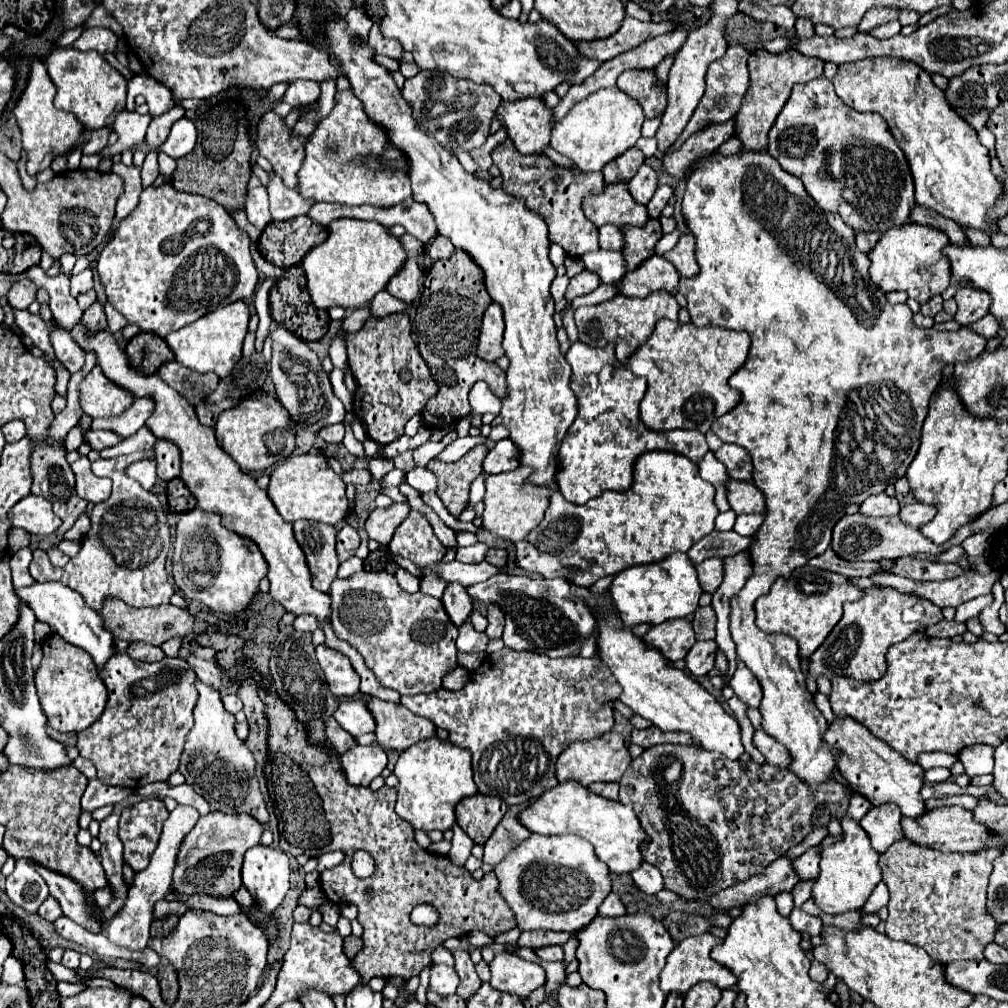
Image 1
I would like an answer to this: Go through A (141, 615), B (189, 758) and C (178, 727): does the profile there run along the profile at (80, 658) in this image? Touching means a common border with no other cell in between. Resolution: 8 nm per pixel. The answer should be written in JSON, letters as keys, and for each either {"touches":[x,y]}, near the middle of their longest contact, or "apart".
{"A":"apart","B":"apart","C":{"touches":[105,703]}}

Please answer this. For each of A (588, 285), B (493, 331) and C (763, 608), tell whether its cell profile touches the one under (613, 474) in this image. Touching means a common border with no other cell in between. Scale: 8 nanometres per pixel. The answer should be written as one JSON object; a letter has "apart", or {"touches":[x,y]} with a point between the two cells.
{"A":"apart","B":"apart","C":"apart"}

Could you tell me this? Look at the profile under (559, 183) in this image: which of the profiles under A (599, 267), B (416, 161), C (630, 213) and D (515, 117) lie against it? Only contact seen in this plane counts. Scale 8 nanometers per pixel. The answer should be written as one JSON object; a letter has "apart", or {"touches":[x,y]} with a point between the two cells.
{"A":{"touches":[589,251]},"B":{"touches":[530,210]},"C":{"touches":[582,208]},"D":{"touches":[523,153]}}

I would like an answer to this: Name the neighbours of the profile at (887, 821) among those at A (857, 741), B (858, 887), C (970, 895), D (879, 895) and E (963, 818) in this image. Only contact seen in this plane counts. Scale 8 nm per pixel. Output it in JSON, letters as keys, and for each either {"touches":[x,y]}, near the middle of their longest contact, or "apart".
{"A":{"touches":[890,803]},"B":{"touches":[868,838]},"C":{"touches":[892,844]},"D":"apart","E":{"touches":[901,827]}}

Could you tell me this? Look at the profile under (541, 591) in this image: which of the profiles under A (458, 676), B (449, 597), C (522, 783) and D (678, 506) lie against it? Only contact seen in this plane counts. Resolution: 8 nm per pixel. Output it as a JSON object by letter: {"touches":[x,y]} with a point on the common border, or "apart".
{"A":"apart","B":{"touches":[469,595]},"C":{"touches":[547,655]},"D":{"touches":[556,577]}}

